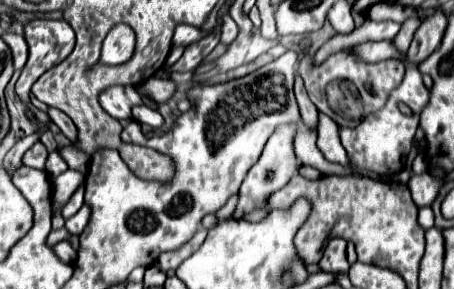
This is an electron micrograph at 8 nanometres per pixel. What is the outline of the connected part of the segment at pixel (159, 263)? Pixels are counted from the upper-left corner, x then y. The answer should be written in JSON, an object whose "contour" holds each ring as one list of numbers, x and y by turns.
{"contour":[[198,229,196,231,196,235,186,243,186,245,182,245,180,249,176,249,176,251,168,251,168,253,162,253,158,259,156,259,156,267,160,269,160,271,168,271,168,269,176,269,186,257,190,257,198,247,200,247,200,243,204,241,204,237,206,237,206,233,208,233,208,229]]}

